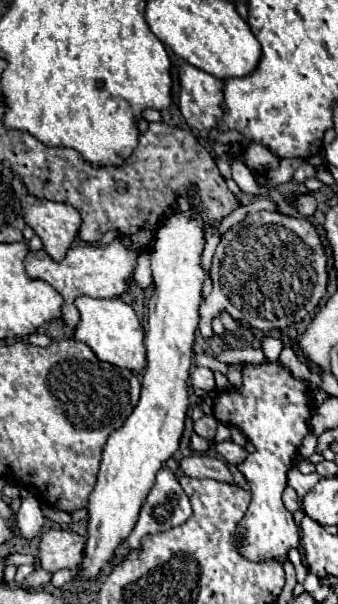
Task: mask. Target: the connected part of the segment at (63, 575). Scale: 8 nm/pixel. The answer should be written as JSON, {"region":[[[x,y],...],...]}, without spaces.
{"region":[[[59,570],[59,572],[55,572],[53,576],[51,576],[51,584],[53,586],[63,586],[63,584],[67,584],[69,580],[73,580],[77,576],[77,572],[75,570]]]}

